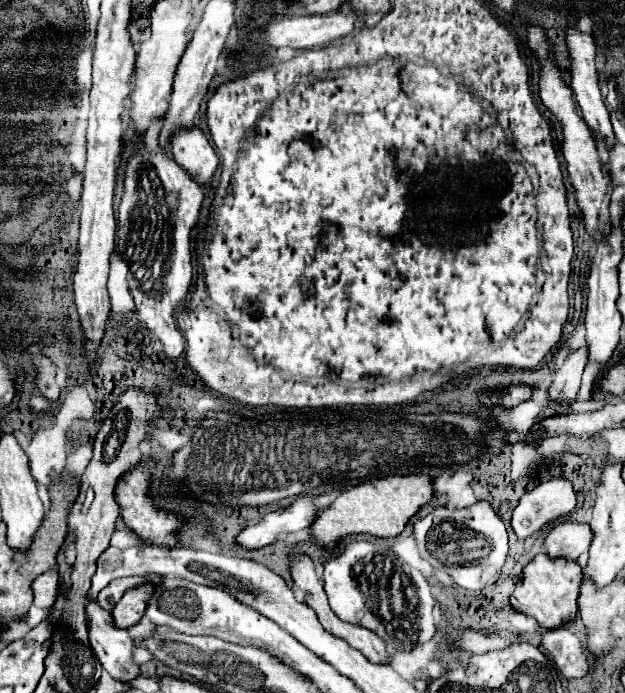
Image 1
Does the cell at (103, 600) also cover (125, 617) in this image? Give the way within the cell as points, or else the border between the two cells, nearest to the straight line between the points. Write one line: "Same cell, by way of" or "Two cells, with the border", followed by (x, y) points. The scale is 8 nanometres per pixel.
Two cells, with the border (112, 614), (114, 607), (120, 602), (120, 599)

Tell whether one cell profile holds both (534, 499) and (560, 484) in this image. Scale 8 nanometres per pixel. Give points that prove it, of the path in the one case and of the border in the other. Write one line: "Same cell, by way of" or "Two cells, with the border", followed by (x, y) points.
Same cell, by way of (547, 493)

